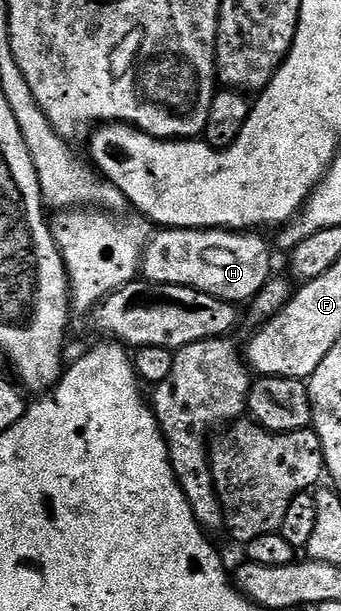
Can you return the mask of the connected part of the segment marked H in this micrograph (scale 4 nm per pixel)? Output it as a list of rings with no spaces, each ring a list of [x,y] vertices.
[[[163,228],[143,251],[141,274],[148,282],[188,286],[226,302],[247,304],[272,277],[271,250],[259,232],[237,230],[173,230]]]

